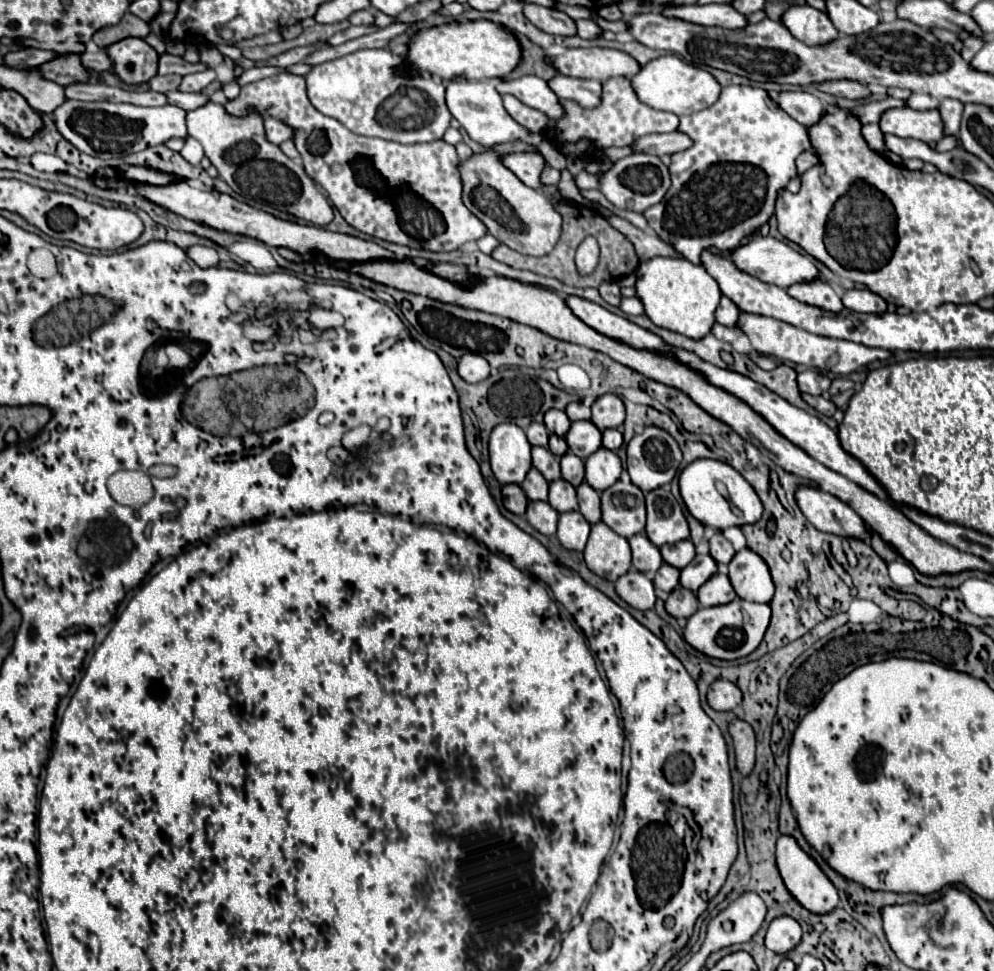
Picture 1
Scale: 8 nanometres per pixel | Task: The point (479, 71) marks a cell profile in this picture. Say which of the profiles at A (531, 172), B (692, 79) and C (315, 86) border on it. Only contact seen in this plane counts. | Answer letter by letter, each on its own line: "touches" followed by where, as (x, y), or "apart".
A: apart
B: apart
C: touches (405, 68)

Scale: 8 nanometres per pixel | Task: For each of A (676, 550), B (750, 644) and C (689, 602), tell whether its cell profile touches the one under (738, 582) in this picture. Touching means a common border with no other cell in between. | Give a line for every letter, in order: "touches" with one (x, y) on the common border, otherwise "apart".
A: apart
B: touches (754, 601)
C: apart

